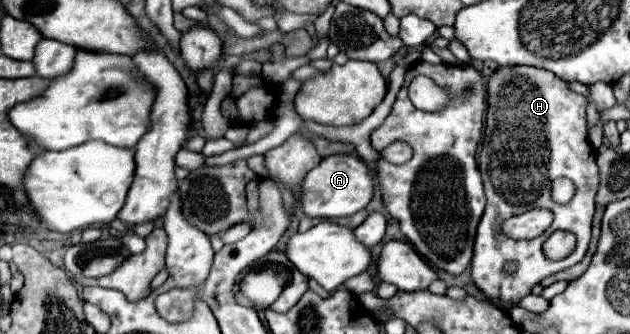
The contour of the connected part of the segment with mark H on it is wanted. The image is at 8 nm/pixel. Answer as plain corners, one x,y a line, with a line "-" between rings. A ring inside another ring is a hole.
531,66
499,68
489,78
487,96
489,108
485,120
485,138
479,154
479,170
483,176
487,206
477,226
471,278
487,300
515,306
521,298
529,296
533,286
545,276
565,270
585,256
599,172
593,156
595,152
587,140
587,100
585,96
571,92
561,78
-
559,176
571,178
577,186
577,194
569,204
565,204
565,208
547,208
545,204
555,204
549,192
551,180
-
533,208
547,208
555,216
553,224
541,236
533,240
511,240
501,234
501,222
505,218
-
555,230
573,232
577,236
577,248
571,256
551,262
543,256
541,246
-
507,262
513,262
517,270
507,274

